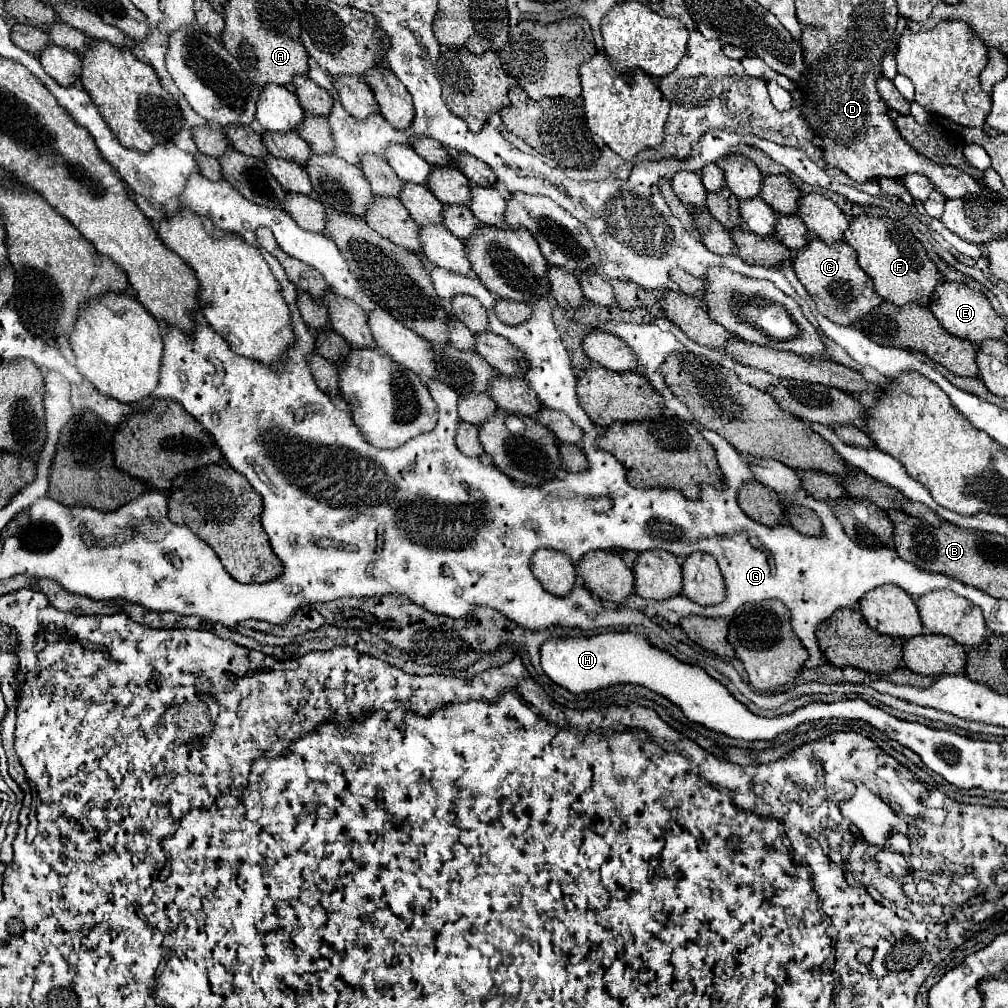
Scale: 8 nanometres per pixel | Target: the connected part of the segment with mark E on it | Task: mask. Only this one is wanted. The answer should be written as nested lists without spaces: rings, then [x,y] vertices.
[[[941,282],[939,288],[935,288],[935,292],[931,296],[929,310],[933,312],[933,316],[941,322],[941,326],[949,334],[969,340],[973,344],[983,344],[985,340],[1003,340],[1005,338],[1005,320],[991,308],[985,294],[971,290],[965,284]]]

